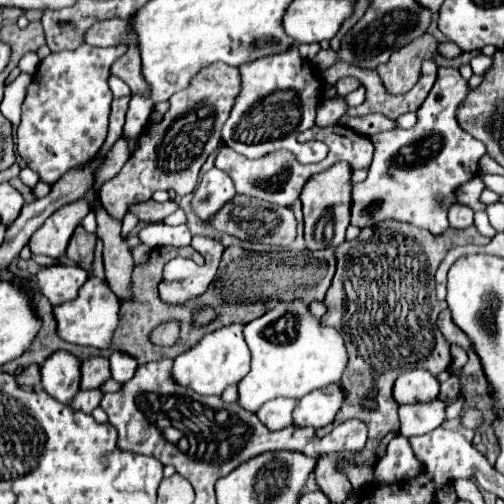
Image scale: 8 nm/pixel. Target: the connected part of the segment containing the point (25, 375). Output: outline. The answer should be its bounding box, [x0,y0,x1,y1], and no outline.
[15,365,40,385]

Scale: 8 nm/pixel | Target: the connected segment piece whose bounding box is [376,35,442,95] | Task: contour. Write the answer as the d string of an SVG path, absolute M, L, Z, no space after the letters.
M422 35L422 37L414 39L412 43L408 43L406 47L394 51L394 55L388 59L388 63L378 65L376 71L378 71L386 91L392 95L410 91L420 77L420 65L426 57L434 59L436 63L442 61L438 55L438 45L440 45L440 41L434 39L432 35Z

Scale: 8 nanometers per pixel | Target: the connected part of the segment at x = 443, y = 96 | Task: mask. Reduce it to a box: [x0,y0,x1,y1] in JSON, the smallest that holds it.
[350,67,486,235]

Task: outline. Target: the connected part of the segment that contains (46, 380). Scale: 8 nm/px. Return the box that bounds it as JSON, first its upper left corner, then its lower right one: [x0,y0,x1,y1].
[42,351,80,403]

